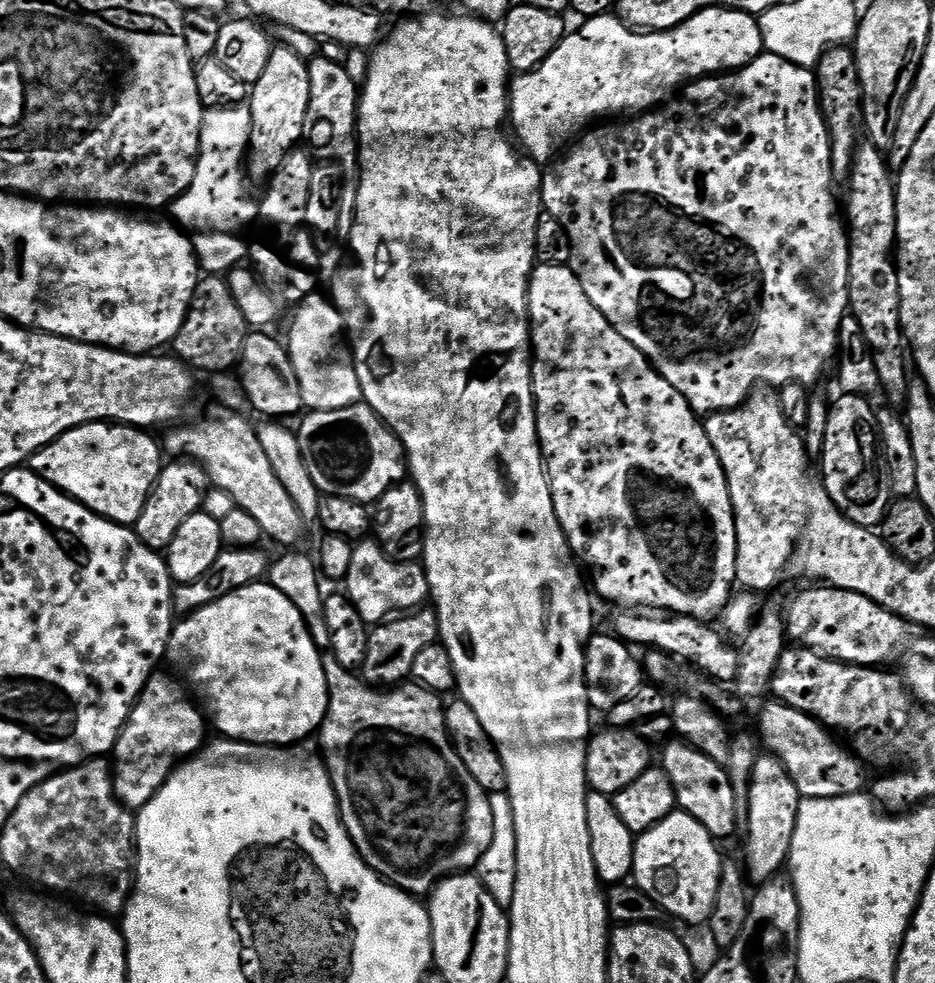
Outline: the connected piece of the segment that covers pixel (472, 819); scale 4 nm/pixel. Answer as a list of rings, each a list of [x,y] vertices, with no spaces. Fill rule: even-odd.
[[[331,654],[322,655],[322,666],[328,687],[328,712],[324,716],[324,723],[321,724],[318,733],[321,748],[319,751],[322,753],[324,768],[328,772],[330,782],[334,786],[342,822],[358,854],[366,862],[366,866],[373,868],[379,876],[384,877],[395,888],[401,888],[403,892],[409,892],[417,898],[427,897],[441,880],[447,880],[449,876],[464,874],[475,869],[482,854],[490,850],[490,838],[494,838],[494,814],[490,814],[489,793],[484,792],[482,786],[474,782],[474,778],[470,778],[470,770],[462,766],[462,758],[458,758],[452,739],[448,737],[448,727],[444,721],[445,701],[440,701],[443,699],[435,692],[422,690],[415,682],[408,682],[403,686],[393,687],[391,690],[377,690],[365,684],[356,672],[348,672],[342,666],[338,666],[338,662]]]

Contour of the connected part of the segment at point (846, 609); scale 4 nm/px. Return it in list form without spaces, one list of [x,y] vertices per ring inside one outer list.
[[[831,586],[808,587],[812,588],[798,593],[786,611],[786,636],[793,645],[809,648],[828,660],[860,664],[864,668],[888,666],[886,664],[909,647],[910,625],[901,616],[870,602],[870,598],[862,594]]]

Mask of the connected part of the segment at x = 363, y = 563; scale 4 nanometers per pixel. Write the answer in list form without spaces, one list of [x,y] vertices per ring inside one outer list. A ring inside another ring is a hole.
[[[365,538],[354,547],[354,559],[350,561],[350,574],[346,581],[346,594],[350,602],[362,614],[370,626],[384,623],[397,614],[407,614],[419,609],[429,599],[428,579],[423,563],[403,564],[386,558],[375,539]]]

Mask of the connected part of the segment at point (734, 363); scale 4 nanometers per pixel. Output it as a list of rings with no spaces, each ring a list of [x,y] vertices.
[[[761,54],[758,58],[751,60],[744,68],[736,69],[735,72],[706,76],[702,80],[691,81],[683,85],[667,102],[643,114],[636,114],[631,118],[621,120],[624,120],[621,124],[608,124],[605,128],[593,127],[591,130],[585,131],[571,145],[571,148],[573,147],[572,153],[561,164],[553,163],[551,165],[553,168],[549,172],[547,169],[542,176],[543,207],[546,209],[547,215],[558,218],[558,222],[562,222],[562,226],[566,226],[566,234],[570,234],[572,255],[578,261],[574,271],[576,277],[582,282],[582,290],[586,290],[586,298],[590,298],[590,302],[594,302],[594,306],[598,306],[598,310],[602,310],[604,317],[620,331],[622,338],[630,341],[656,367],[658,374],[662,374],[662,378],[666,378],[666,382],[670,382],[670,386],[674,386],[674,390],[678,390],[678,394],[682,394],[682,398],[686,398],[686,402],[690,402],[690,406],[697,414],[730,412],[733,408],[740,407],[753,392],[757,391],[758,386],[783,386],[785,384],[812,386],[812,383],[827,368],[829,371],[830,365],[836,358],[838,330],[842,326],[842,318],[849,315],[848,271],[850,270],[850,250],[848,249],[846,224],[842,219],[841,213],[840,216],[836,213],[836,196],[832,193],[832,183],[834,183],[832,174],[832,139],[828,133],[828,123],[824,121],[824,113],[820,110],[818,81],[815,71],[811,68],[798,66],[794,62],[786,62],[786,58],[778,58],[771,54]]]

